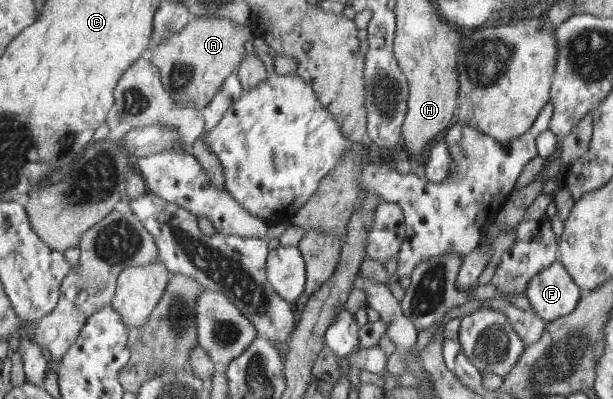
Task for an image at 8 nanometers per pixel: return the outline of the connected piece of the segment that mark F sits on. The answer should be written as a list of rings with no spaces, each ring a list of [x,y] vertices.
[[[559,262],[544,268],[527,284],[525,296],[531,310],[546,323],[570,315],[578,300],[578,287]]]

